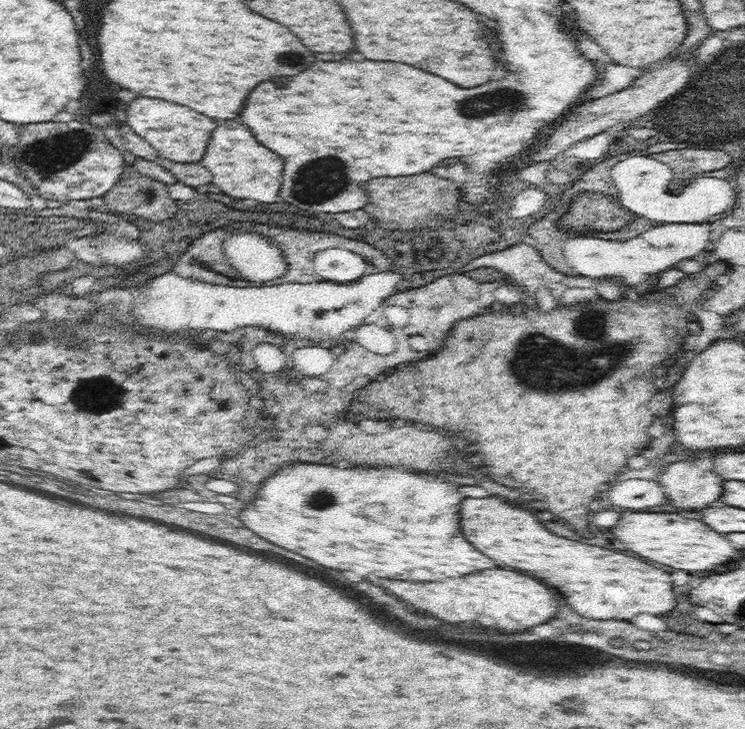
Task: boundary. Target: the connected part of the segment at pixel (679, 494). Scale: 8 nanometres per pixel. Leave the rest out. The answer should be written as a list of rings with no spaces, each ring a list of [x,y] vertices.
[[[684,458],[672,461],[657,479],[665,496],[670,498],[678,508],[684,508],[682,513],[689,515],[698,515],[703,508],[714,505],[714,500],[720,498],[726,481],[713,470],[700,470],[696,460],[684,460]]]

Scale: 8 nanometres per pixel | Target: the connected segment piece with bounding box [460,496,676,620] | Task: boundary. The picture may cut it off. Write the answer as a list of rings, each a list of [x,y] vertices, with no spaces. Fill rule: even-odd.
[[[496,496],[466,498],[460,504],[460,526],[464,538],[476,550],[492,558],[498,568],[510,566],[524,570],[544,584],[560,588],[570,608],[582,616],[630,620],[642,612],[658,616],[676,606],[672,578],[668,572],[654,568],[640,558],[558,538],[550,534],[528,510],[512,508]]]

